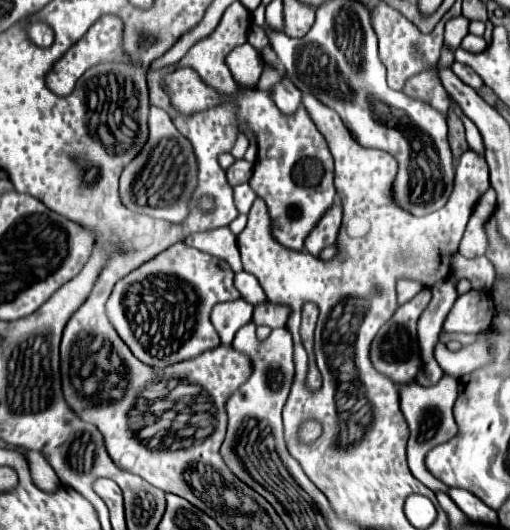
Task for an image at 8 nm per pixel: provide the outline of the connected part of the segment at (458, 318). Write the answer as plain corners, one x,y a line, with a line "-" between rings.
471,289
459,295
453,309
449,311
443,331
445,333
485,333
491,327
491,313
485,291

